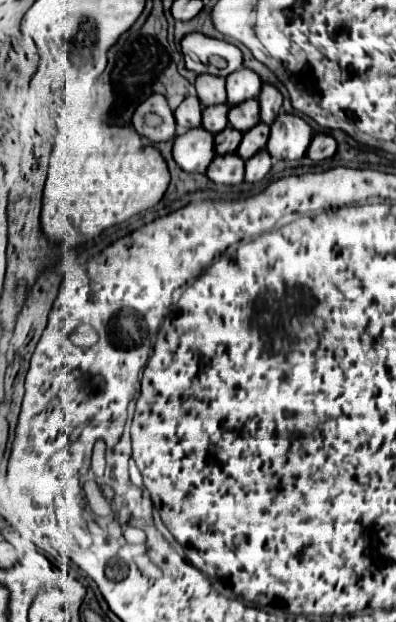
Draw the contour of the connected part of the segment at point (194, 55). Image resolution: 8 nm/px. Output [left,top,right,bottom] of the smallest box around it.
[181,32,243,76]

